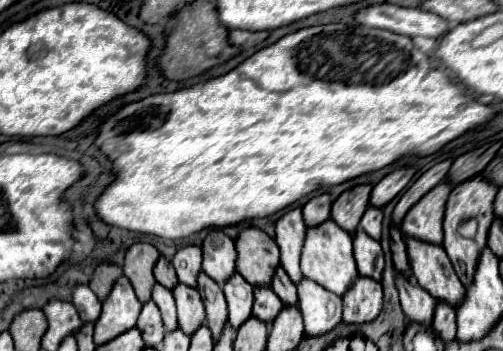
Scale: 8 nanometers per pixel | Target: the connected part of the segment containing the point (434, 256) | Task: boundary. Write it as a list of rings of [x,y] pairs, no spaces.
[[[404,237],[408,263],[414,279],[424,287],[432,297],[444,299],[454,307],[464,297],[464,285],[460,283],[454,267],[442,245],[420,241],[414,237]]]

